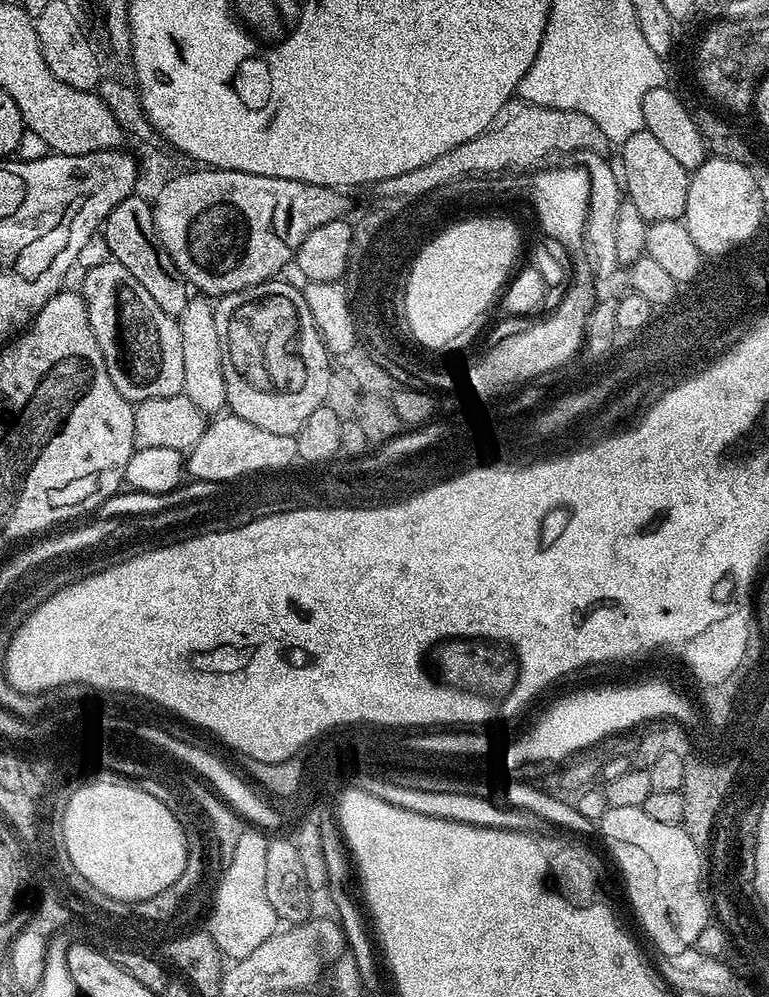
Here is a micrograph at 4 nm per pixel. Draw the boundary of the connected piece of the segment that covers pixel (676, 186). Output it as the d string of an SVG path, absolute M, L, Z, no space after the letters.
M643 130L625 140L622 145L624 151L624 172L622 168L622 180L626 185L626 196L638 206L642 218L651 222L653 220L680 220L686 210L686 194L688 193L689 169L682 166L672 155L662 147L662 142L654 138L654 134Z

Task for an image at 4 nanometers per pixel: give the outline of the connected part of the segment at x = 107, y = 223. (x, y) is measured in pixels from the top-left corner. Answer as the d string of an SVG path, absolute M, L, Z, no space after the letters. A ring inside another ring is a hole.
M139 194L127 196L122 203L114 206L114 210L105 218L102 233L112 251L112 259L126 266L126 270L130 270L130 274L134 274L134 278L142 282L142 287L150 290L154 302L158 302L158 306L162 306L166 314L179 318L182 310L186 310L188 305L190 288L177 275L174 262L168 257L164 243L160 241L152 213L152 204L144 201Z

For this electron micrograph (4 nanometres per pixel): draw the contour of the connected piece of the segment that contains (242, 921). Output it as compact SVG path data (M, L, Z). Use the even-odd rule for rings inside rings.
M245 830L243 839L236 848L236 860L232 860L232 868L228 868L228 876L224 876L224 888L220 888L220 904L216 904L216 920L212 920L212 928L216 928L216 940L219 946L224 944L228 952L236 952L236 956L244 958L244 952L253 953L259 945L278 931L278 921L274 909L266 899L266 850L269 837L260 830Z

